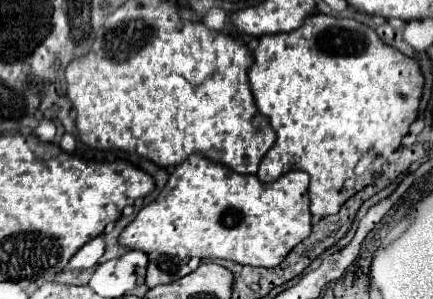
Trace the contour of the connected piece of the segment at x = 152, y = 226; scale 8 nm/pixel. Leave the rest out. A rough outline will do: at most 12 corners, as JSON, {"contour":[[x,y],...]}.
{"contour":[[201,155],[119,245],[275,267],[311,233],[303,171]]}

